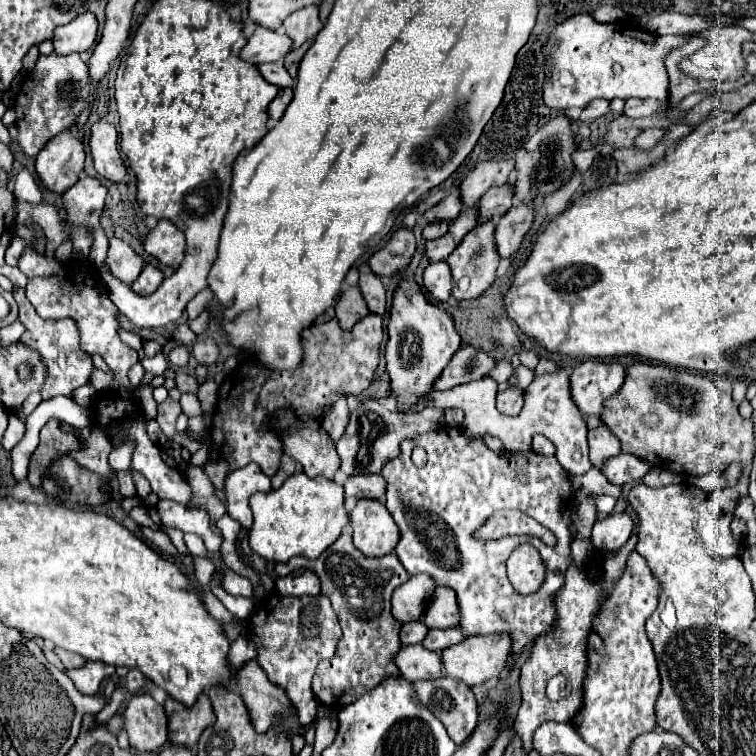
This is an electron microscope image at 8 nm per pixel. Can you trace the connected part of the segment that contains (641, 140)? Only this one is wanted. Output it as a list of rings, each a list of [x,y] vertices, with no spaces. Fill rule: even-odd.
[[[652,127],[652,129],[646,129],[644,133],[640,133],[640,137],[636,139],[636,147],[640,149],[650,149],[656,145],[656,141],[664,135],[664,127]]]

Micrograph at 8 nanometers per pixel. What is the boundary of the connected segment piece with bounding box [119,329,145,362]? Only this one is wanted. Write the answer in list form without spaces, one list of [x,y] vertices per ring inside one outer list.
[[[124,329],[119,330],[119,335],[121,340],[125,344],[134,348],[138,352],[139,362],[140,362],[145,356],[140,335],[133,332],[125,331]]]

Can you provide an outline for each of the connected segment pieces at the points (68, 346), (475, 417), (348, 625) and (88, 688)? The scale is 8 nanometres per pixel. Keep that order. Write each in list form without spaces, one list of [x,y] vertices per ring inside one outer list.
[[[14,287],[12,291],[16,303],[18,303],[18,321],[26,327],[24,335],[20,337],[20,341],[30,347],[30,349],[36,349],[42,357],[42,363],[46,365],[46,381],[40,389],[42,393],[42,399],[50,399],[54,395],[66,395],[70,397],[72,391],[80,385],[86,385],[90,381],[90,371],[92,371],[92,361],[90,361],[90,355],[84,353],[80,349],[80,337],[78,337],[78,331],[76,331],[76,325],[70,321],[70,319],[58,319],[58,321],[46,321],[42,319],[36,309],[32,307],[32,303],[28,303],[26,299],[26,289],[22,287]]]
[[[566,371],[548,373],[548,375],[536,375],[536,379],[528,385],[524,393],[524,413],[520,417],[506,417],[496,411],[497,383],[492,379],[478,379],[464,385],[456,385],[448,391],[430,391],[418,403],[410,407],[412,413],[422,411],[422,405],[426,407],[460,407],[464,411],[462,431],[472,439],[484,438],[486,433],[492,433],[500,437],[506,449],[512,449],[516,453],[530,451],[530,441],[534,433],[540,433],[548,437],[556,447],[556,459],[558,463],[570,471],[570,475],[584,475],[592,465],[588,459],[588,441],[586,441],[586,421],[580,415],[578,407],[572,405],[570,399],[570,387],[568,387],[568,375]]]
[[[350,527],[334,541],[318,559],[292,557],[288,563],[278,563],[276,573],[280,577],[288,575],[294,569],[316,571],[322,583],[322,595],[332,601],[332,609],[338,615],[342,627],[342,639],[336,645],[336,655],[322,659],[312,679],[312,693],[316,699],[330,711],[340,711],[342,707],[358,701],[364,693],[372,691],[382,679],[400,677],[398,667],[392,663],[392,655],[400,651],[400,627],[390,613],[392,591],[408,581],[408,573],[400,567],[400,561],[394,553],[372,559],[362,555],[352,545]]]
[[[86,661],[84,667],[66,671],[66,675],[72,679],[72,683],[80,691],[86,691],[86,693],[96,693],[100,689],[100,683],[114,673],[116,673],[116,667],[102,663],[102,661]]]

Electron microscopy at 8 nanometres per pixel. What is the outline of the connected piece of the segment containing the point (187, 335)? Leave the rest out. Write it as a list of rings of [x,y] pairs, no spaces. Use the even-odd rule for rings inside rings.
[[[185,323],[175,328],[173,338],[179,345],[190,345],[195,342],[197,335]]]

